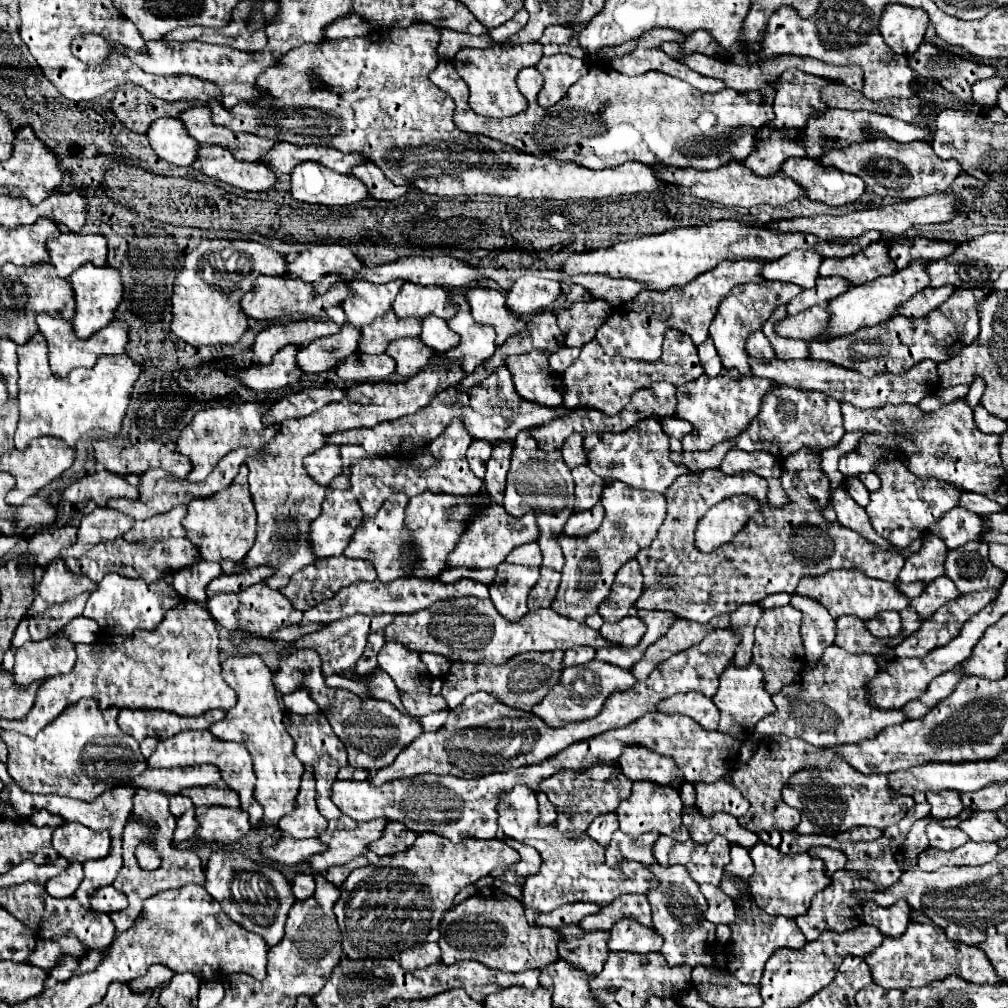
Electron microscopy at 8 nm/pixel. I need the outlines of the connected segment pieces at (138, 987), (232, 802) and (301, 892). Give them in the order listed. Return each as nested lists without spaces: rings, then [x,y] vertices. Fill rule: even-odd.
[[[158,964],[158,966],[152,966],[144,976],[130,980],[130,982],[128,982],[128,988],[130,988],[132,992],[148,992],[148,990],[156,990],[156,988],[160,988],[162,984],[170,982],[172,976],[174,976],[174,972],[172,972],[170,968]]]
[[[198,786],[186,788],[182,794],[190,796],[194,806],[224,806],[224,808],[240,808],[240,798],[232,788],[216,788],[216,786]]]
[[[298,874],[292,882],[292,890],[298,900],[306,900],[306,898],[314,896],[314,888],[316,888],[314,876],[310,876],[310,874]]]

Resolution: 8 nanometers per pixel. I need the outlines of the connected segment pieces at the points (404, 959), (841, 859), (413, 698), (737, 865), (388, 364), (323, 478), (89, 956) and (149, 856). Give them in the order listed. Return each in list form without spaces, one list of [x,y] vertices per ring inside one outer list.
[[[426,942],[426,944],[420,944],[420,946],[414,946],[414,948],[408,948],[400,954],[400,964],[402,968],[406,970],[416,970],[416,968],[426,968],[430,964],[436,964],[442,960],[440,956],[440,948],[438,944],[434,942]]]
[[[815,847],[808,850],[808,853],[816,858],[820,858],[826,864],[826,874],[832,876],[834,872],[842,870],[846,866],[846,856],[840,850],[832,848]]]
[[[400,692],[400,700],[402,700],[404,708],[408,710],[408,714],[416,716],[416,718],[448,708],[446,702],[442,700],[442,696],[432,696],[432,694],[404,694],[404,692]]]
[[[732,844],[732,862],[726,866],[726,872],[732,872],[732,874],[736,872],[744,880],[750,878],[750,874],[754,872],[754,864],[752,864],[752,858],[746,848]]]
[[[356,352],[354,356],[348,356],[338,364],[336,374],[344,380],[376,380],[386,378],[396,370],[394,358],[388,354],[364,354]]]
[[[326,444],[318,452],[306,456],[304,468],[314,482],[328,486],[336,476],[342,474],[342,460],[338,460],[338,446]]]
[[[96,950],[96,952],[86,952],[84,956],[82,956],[82,960],[80,960],[80,968],[78,968],[78,972],[88,972],[88,970],[94,970],[96,966],[98,966],[98,962],[102,960],[102,952],[104,950]]]
[[[138,846],[136,858],[138,858],[138,864],[146,870],[154,870],[160,866],[160,856],[154,852],[152,846]]]

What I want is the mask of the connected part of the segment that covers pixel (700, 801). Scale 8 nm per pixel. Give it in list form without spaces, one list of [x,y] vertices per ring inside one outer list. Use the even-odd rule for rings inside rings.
[[[722,776],[716,782],[696,782],[696,808],[702,816],[712,816],[714,812],[728,812],[732,816],[742,816],[750,808],[748,800],[732,786],[730,776]]]

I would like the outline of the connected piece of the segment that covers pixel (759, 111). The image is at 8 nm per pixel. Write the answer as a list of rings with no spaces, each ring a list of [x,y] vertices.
[[[440,60],[436,70],[430,74],[430,80],[454,98],[454,102],[456,102],[454,122],[458,124],[460,130],[490,136],[490,138],[500,140],[500,142],[514,146],[518,150],[522,150],[520,146],[526,140],[530,140],[532,150],[540,150],[538,144],[544,142],[544,154],[554,154],[556,150],[560,150],[564,156],[564,152],[568,152],[568,154],[572,152],[574,162],[578,162],[580,166],[586,166],[586,168],[594,168],[594,170],[620,166],[630,160],[638,160],[648,166],[662,164],[662,166],[696,168],[696,170],[716,170],[722,164],[730,164],[730,160],[744,162],[746,156],[754,150],[754,144],[758,144],[758,132],[766,124],[770,124],[774,118],[772,106],[774,106],[776,82],[766,84],[766,88],[762,88],[762,92],[734,92],[734,90],[726,88],[716,94],[704,94],[704,92],[698,92],[696,88],[692,88],[690,84],[686,84],[678,78],[672,78],[668,74],[662,74],[662,72],[646,72],[640,76],[622,76],[620,72],[614,72],[614,68],[610,68],[610,66],[592,66],[584,78],[580,78],[576,84],[570,86],[568,94],[556,106],[542,110],[538,105],[537,96],[542,88],[544,78],[536,68],[524,68],[518,74],[516,82],[518,82],[520,92],[528,100],[528,108],[512,118],[494,120],[494,118],[478,116],[468,106],[466,82],[458,76],[458,72],[454,70],[454,64],[450,60]]]

